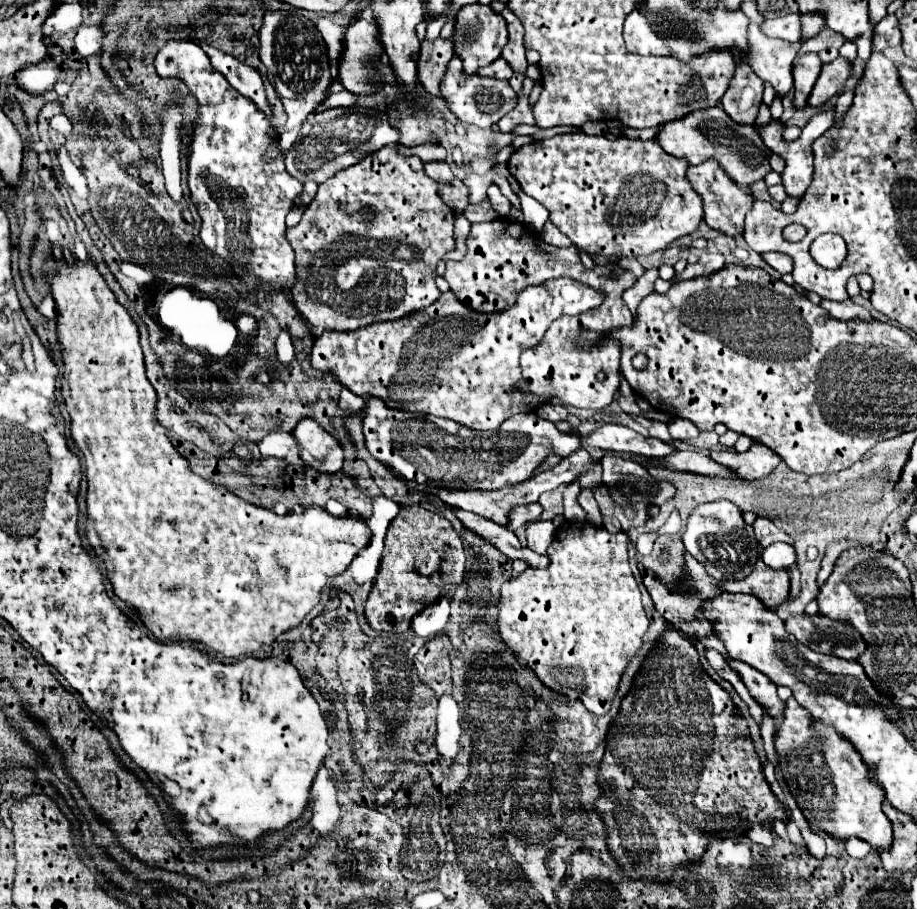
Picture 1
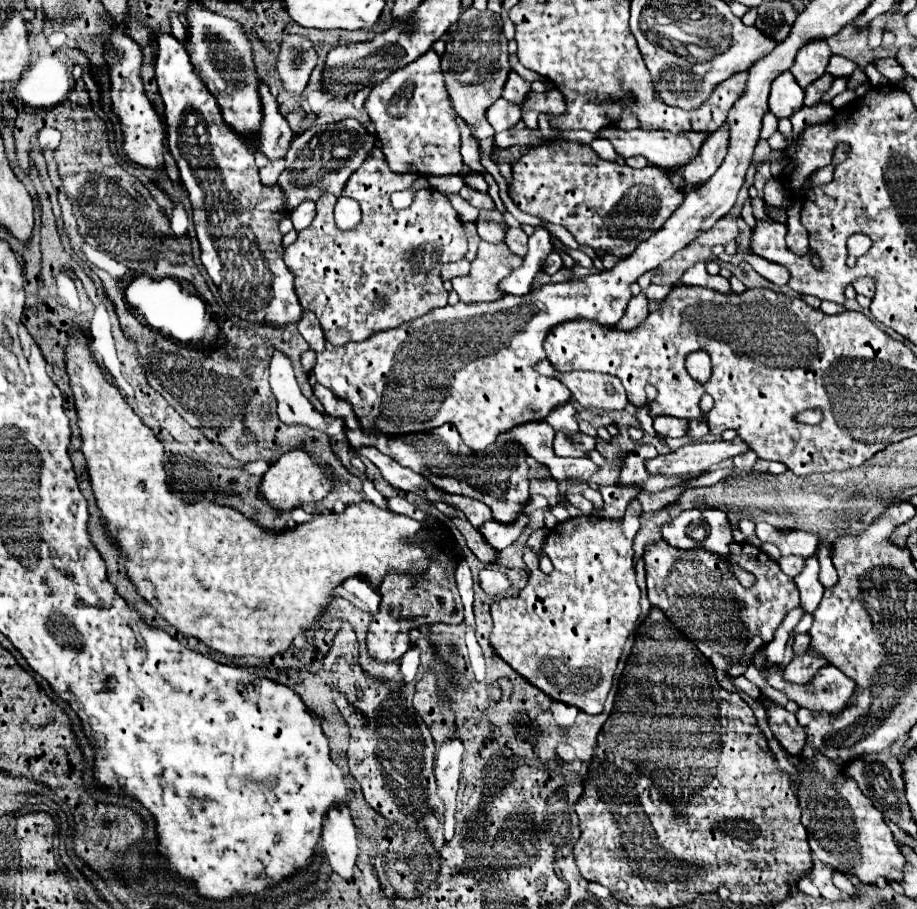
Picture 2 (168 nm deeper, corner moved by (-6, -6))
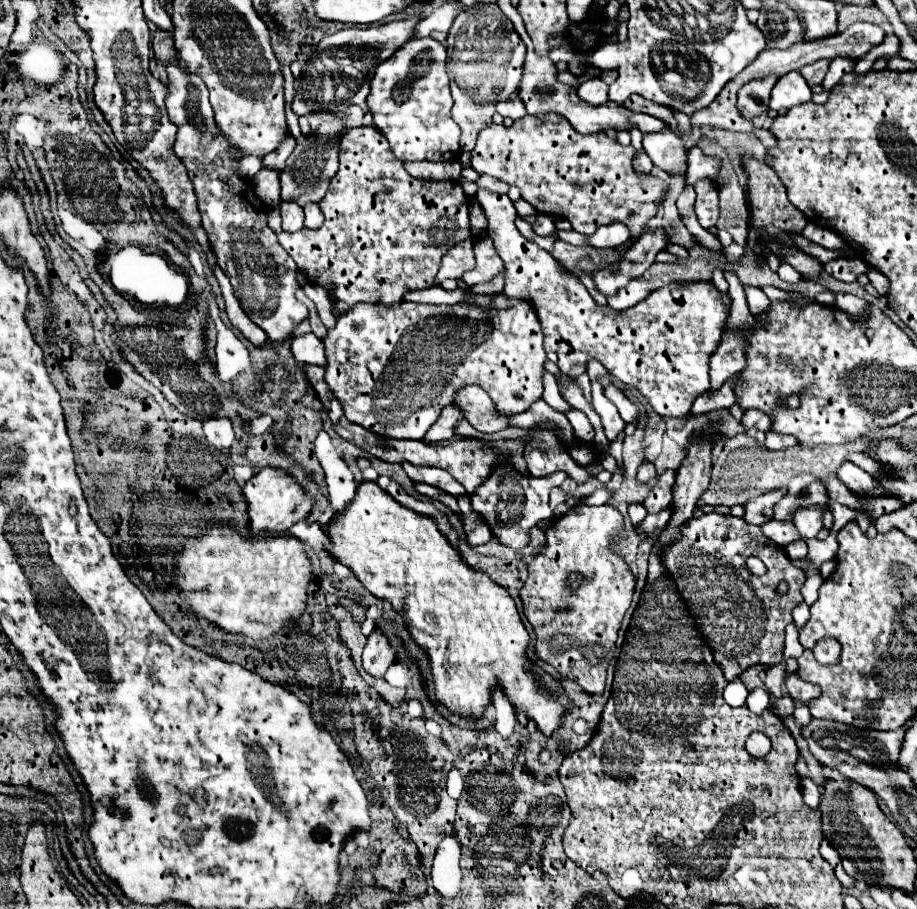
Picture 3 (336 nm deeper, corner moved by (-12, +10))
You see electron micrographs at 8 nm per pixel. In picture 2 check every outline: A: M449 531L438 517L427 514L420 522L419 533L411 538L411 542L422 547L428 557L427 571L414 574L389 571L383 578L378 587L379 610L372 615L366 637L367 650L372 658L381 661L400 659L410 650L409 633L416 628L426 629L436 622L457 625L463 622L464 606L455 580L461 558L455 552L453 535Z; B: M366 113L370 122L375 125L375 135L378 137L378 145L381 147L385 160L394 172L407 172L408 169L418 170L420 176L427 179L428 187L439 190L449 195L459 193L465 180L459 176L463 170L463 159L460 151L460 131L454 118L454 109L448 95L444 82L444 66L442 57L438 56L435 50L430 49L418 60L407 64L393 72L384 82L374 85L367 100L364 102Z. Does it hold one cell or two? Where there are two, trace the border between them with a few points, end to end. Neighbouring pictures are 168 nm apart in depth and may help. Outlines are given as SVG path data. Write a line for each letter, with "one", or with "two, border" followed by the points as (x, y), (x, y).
A: one
B: two, border (458, 174), (428, 173), (424, 176)

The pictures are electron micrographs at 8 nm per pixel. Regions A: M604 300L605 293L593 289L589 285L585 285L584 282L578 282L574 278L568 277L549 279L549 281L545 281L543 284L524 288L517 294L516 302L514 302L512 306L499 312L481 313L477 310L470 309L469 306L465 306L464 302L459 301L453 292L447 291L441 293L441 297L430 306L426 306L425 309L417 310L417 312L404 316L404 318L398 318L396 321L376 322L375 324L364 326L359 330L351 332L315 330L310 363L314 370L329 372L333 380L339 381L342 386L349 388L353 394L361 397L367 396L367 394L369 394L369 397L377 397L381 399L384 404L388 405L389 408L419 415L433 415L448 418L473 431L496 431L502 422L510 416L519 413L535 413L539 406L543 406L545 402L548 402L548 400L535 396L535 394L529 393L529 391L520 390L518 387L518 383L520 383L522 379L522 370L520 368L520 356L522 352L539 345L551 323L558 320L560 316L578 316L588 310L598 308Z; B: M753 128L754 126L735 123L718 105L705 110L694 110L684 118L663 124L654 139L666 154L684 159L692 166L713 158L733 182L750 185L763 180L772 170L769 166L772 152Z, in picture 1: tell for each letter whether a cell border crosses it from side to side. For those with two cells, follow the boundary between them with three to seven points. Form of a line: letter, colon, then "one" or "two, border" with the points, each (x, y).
A: one
B: one

